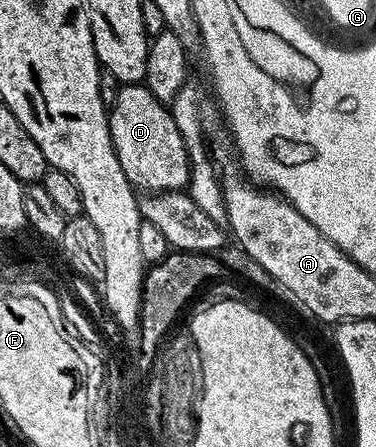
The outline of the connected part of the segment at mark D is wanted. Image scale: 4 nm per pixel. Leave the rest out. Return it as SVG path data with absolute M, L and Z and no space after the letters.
M127 83L119 86L116 101L108 109L110 136L116 157L120 161L120 169L124 169L124 177L134 188L142 193L155 191L180 191L190 186L190 154L186 148L184 137L174 120L174 112L167 104L161 103L142 83Z

